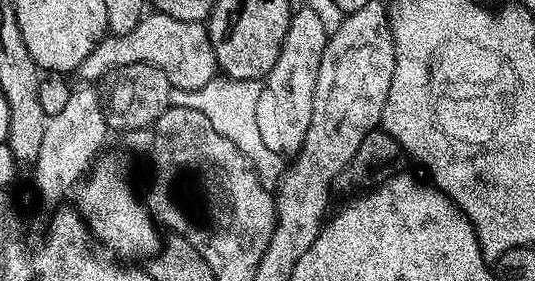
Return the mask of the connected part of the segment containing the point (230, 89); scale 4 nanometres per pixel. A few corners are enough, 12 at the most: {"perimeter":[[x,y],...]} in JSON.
{"perimeter":[[215,78],[174,88],[171,106],[202,112],[273,191],[283,155],[258,130],[263,83]]}

